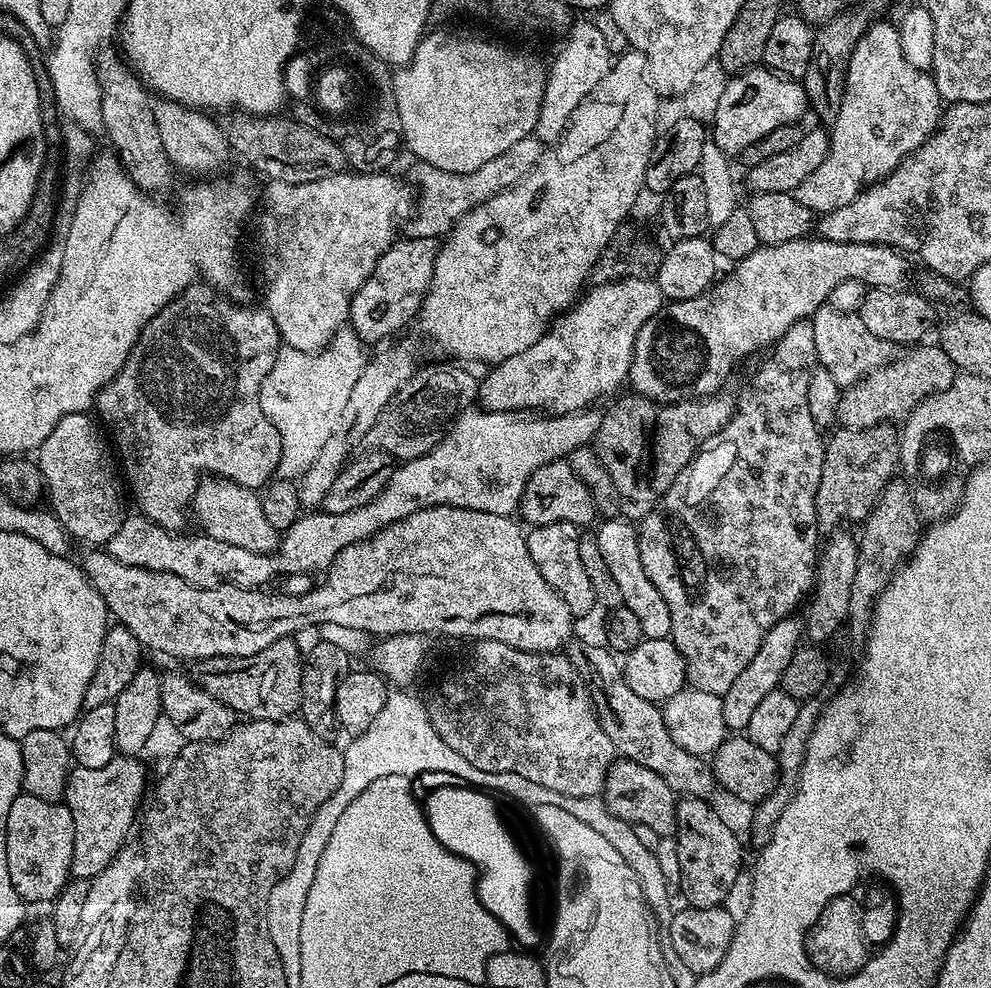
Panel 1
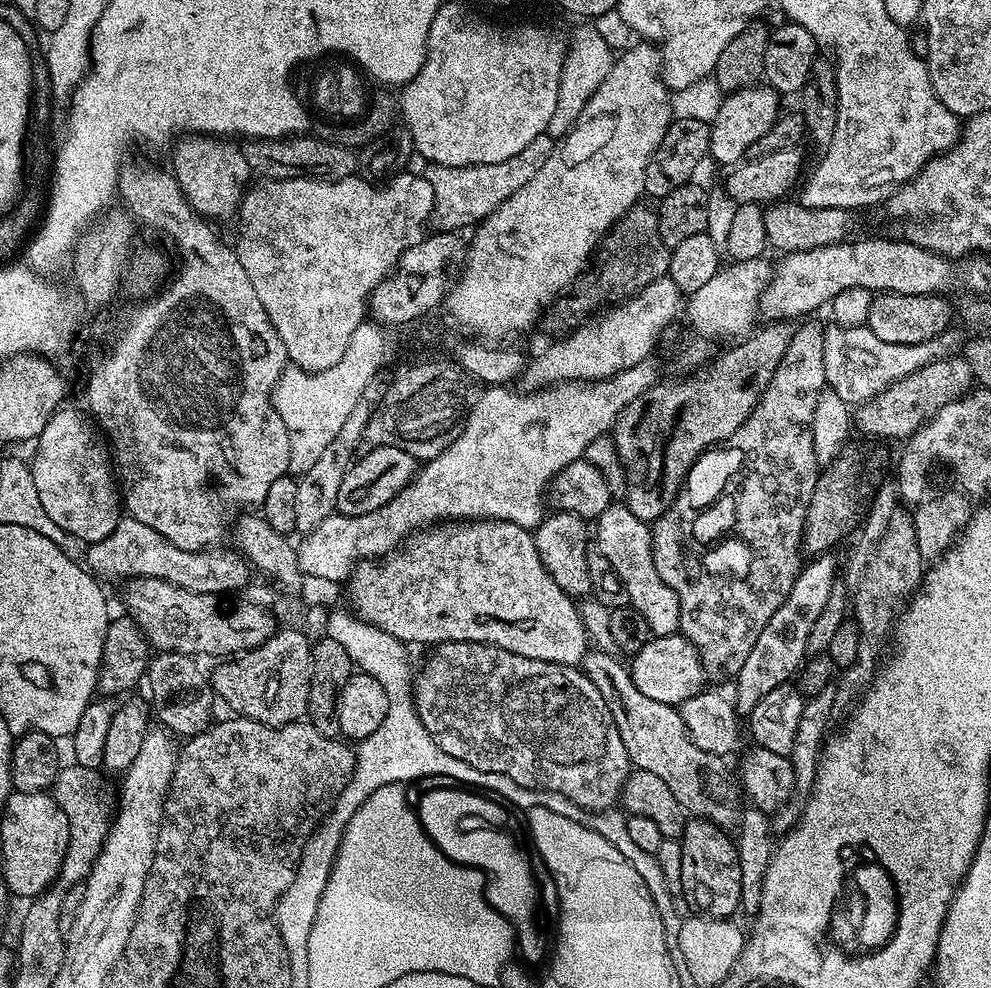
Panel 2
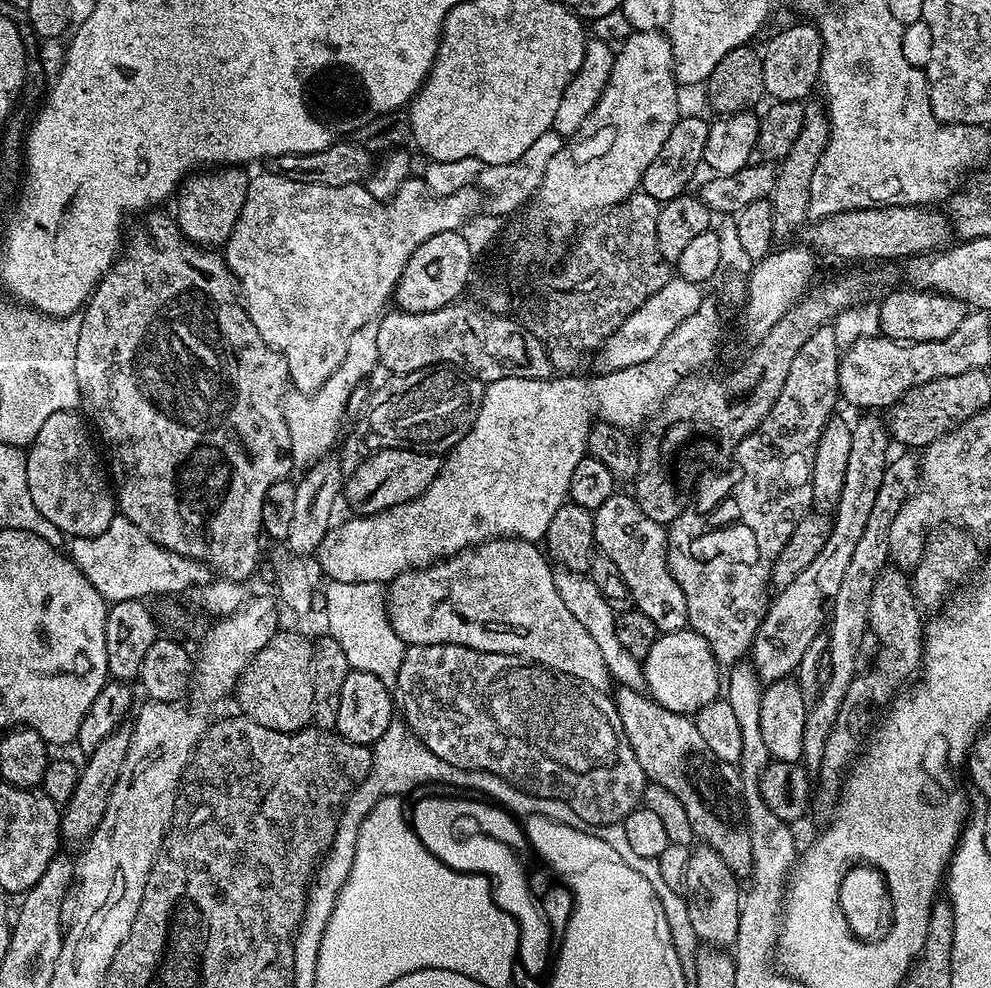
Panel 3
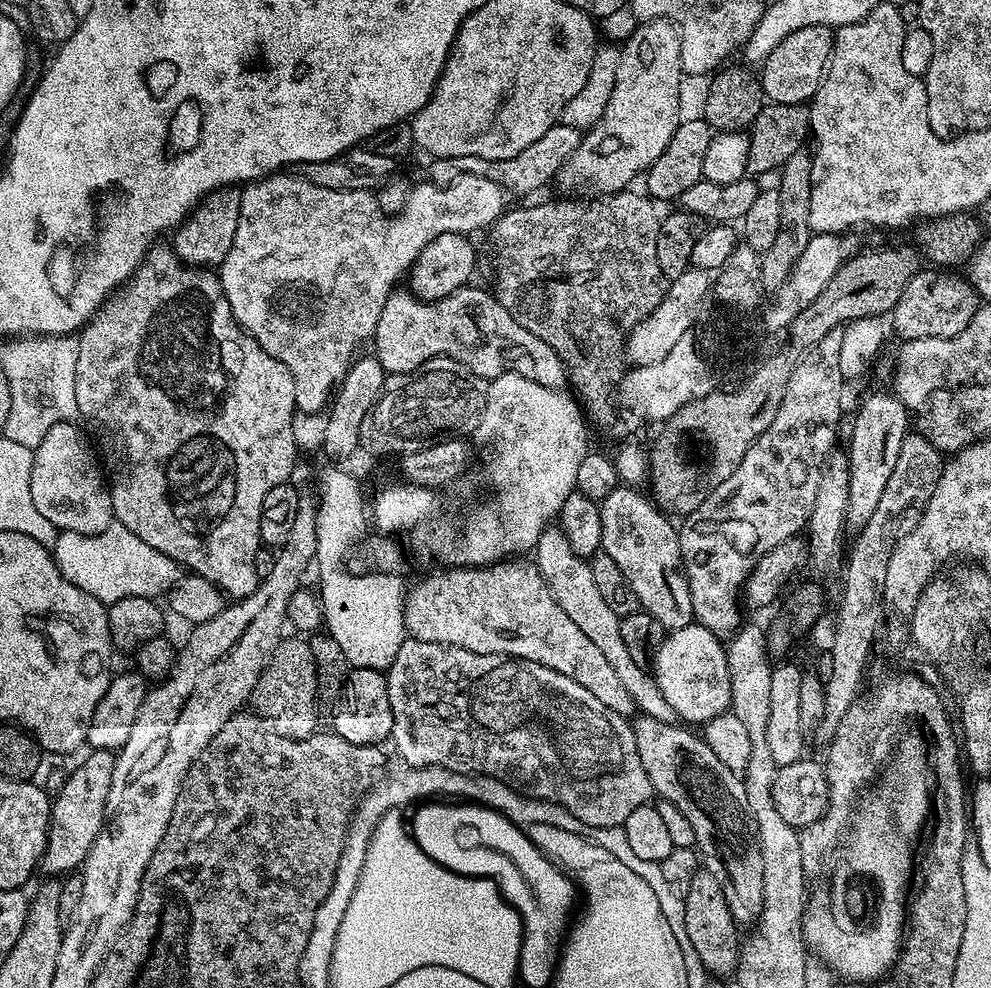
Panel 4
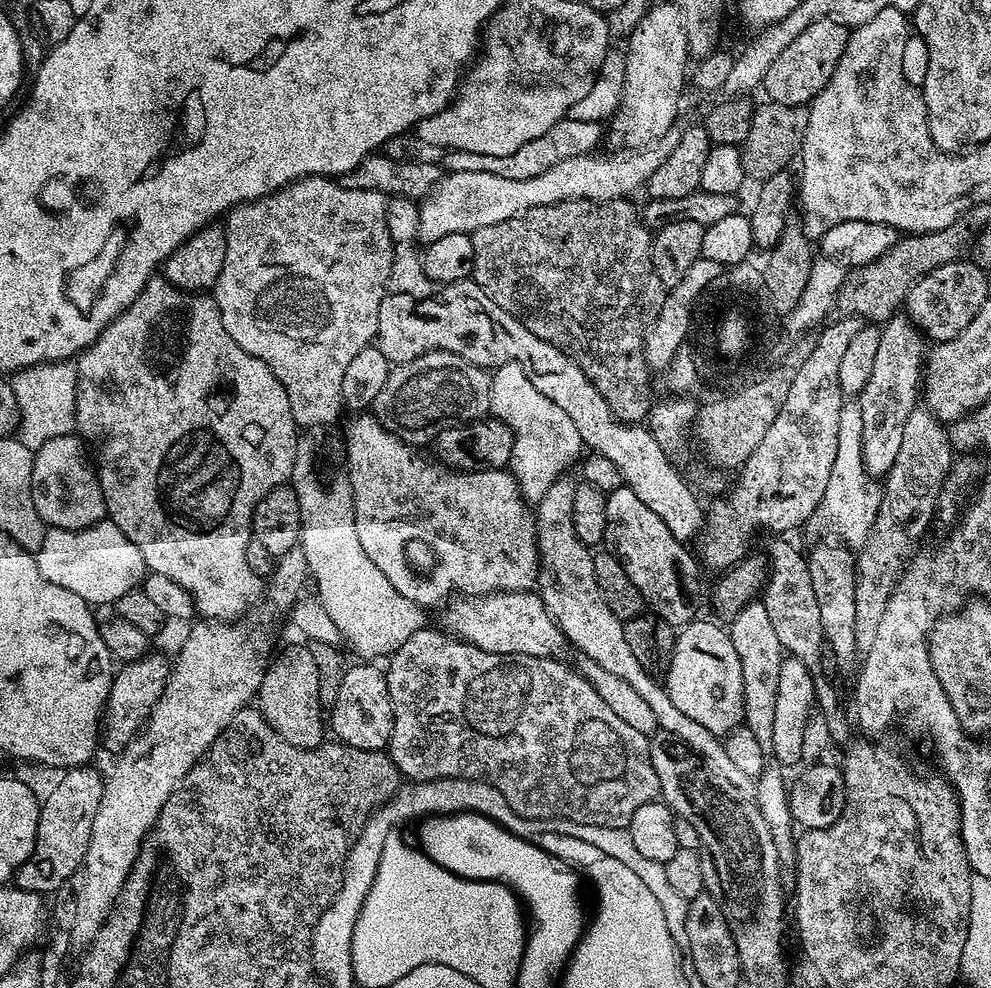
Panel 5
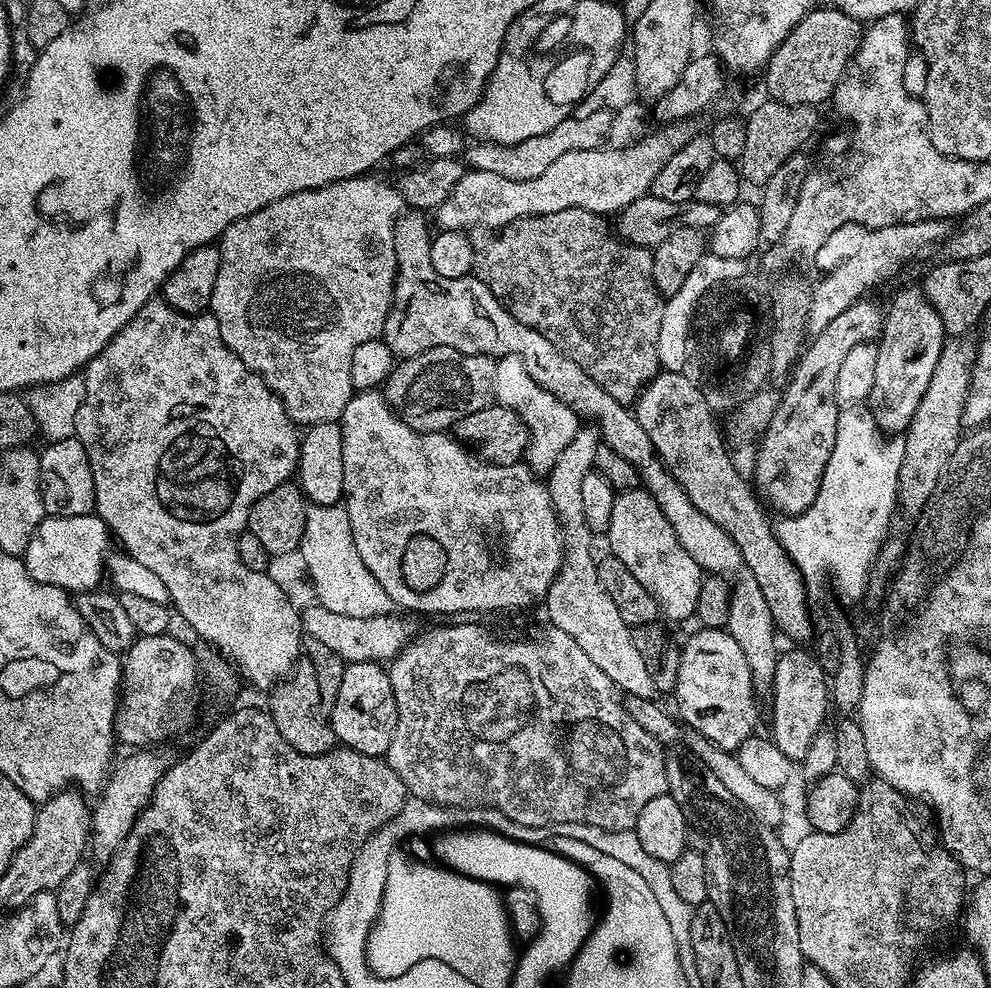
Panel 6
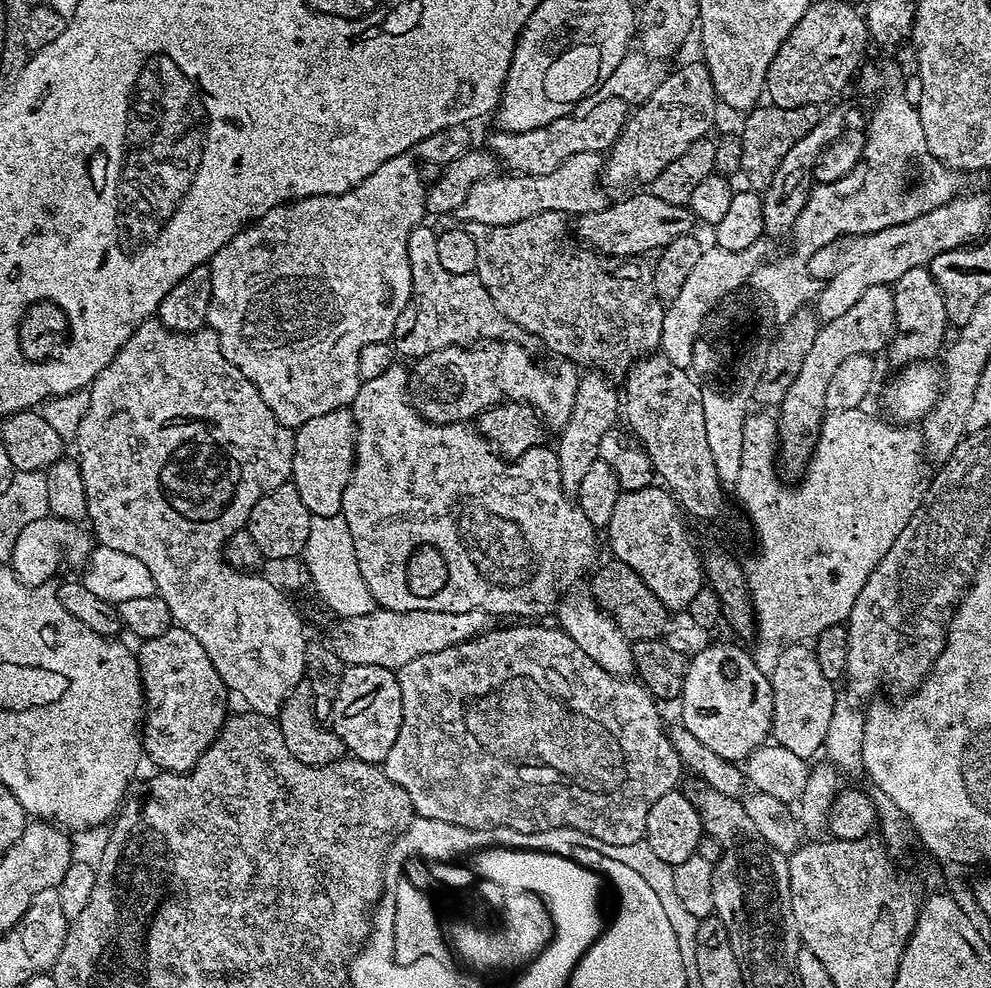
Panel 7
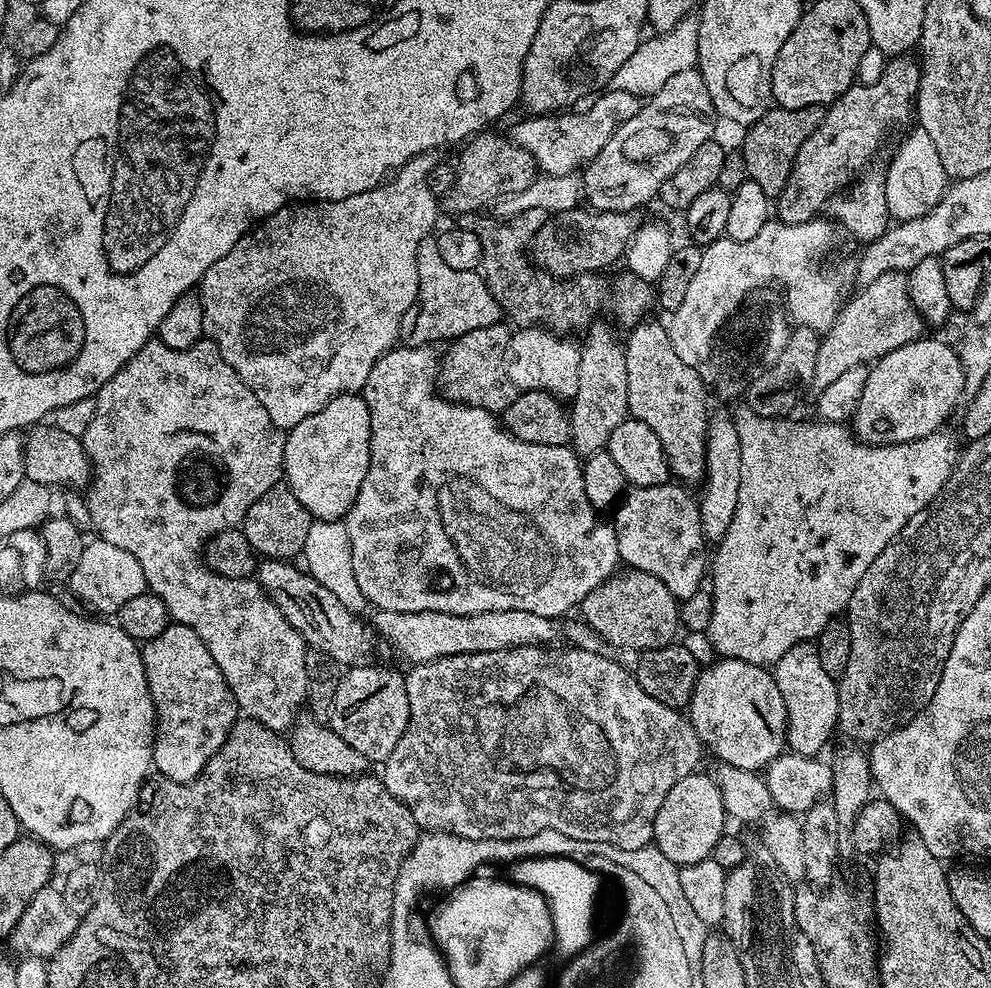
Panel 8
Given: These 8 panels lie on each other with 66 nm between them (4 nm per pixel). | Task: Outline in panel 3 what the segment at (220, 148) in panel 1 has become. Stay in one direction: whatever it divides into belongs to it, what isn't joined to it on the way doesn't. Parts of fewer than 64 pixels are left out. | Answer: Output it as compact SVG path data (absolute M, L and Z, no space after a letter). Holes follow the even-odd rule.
M216 166L184 181L175 201L174 219L190 243L205 250L219 249L230 238L238 214L246 203L249 173L240 166ZM180 200L180 201L179 201Z

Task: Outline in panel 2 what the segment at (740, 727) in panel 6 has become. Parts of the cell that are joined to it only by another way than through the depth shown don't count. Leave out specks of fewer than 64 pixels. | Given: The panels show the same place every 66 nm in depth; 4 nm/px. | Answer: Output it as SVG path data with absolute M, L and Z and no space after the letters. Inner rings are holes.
M679 634L674 636L653 636L642 650L631 657L630 671L634 686L646 694L646 698L654 698L654 702L679 706L685 704L702 691L706 684L704 667L695 646L686 637Z

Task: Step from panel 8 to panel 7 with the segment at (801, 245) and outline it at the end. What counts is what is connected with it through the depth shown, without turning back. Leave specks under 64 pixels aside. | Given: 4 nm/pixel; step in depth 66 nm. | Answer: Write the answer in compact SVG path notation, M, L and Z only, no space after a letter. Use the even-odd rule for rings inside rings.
M715 246L703 249L699 261L695 263L694 270L690 273L690 278L683 283L681 294L664 309L659 347L663 356L670 362L674 362L675 366L688 369L689 349L691 349L697 325L700 324L700 317L708 311L709 305L713 304L717 297L728 292L729 288L735 288L736 284L751 272L756 258L755 249L749 253L743 253L742 250L722 250Z

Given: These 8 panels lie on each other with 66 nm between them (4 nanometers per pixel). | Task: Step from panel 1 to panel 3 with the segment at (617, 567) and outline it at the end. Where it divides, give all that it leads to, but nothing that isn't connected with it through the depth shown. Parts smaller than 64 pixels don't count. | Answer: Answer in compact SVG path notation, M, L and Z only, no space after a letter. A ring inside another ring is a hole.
M613 494L602 502L602 506L594 509L595 547L614 566L618 566L618 574L622 574L622 582L626 582L631 603L650 622L654 622L657 633L677 632L688 627L686 614L686 594L682 594L682 586L674 582L674 574L668 569L668 533L665 525L654 522L654 518L646 518L631 495Z

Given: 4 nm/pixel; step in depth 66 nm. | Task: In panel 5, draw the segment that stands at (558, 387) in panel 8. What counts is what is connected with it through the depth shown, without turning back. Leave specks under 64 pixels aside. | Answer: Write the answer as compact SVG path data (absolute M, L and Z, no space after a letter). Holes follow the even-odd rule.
M504 364L495 369L491 377L489 413L501 420L516 437L510 471L516 477L521 496L529 502L539 502L546 490L554 486L556 479L569 471L568 467L575 462L576 455L578 460L582 452L580 435L570 414L554 406L554 402L538 390L520 364Z

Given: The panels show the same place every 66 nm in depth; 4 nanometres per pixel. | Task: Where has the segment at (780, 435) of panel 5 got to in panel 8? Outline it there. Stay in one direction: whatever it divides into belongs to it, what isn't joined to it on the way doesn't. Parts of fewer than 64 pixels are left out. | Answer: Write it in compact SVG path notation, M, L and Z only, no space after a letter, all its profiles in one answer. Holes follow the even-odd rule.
M907 272L882 274L859 290L860 293L857 291L841 307L835 322L824 333L822 344L818 347L818 359L812 378L812 388L817 393L826 390L826 386L835 382L845 370L850 370L850 366L878 361L900 346L906 346L925 335L924 320L918 314L914 302L910 302Z

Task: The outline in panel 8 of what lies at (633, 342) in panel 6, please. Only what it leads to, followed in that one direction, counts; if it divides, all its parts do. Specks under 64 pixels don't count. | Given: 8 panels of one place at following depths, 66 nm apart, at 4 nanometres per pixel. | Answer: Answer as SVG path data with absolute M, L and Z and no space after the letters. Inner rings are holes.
M526 210L517 216L510 216L504 219L489 214L469 214L459 217L459 227L478 234L478 242L482 242L482 258L480 259L479 271L484 277L490 294L500 304L501 313L513 325L516 326L539 326L549 330L564 330L571 324L583 324L588 326L593 323L594 318L604 307L608 307L622 323L626 326L633 326L649 315L648 307L654 304L654 288L651 283L640 277L631 274L623 274L612 285L608 285L603 275L589 274L586 276L573 276L569 279L557 279L544 268L537 266L533 261L524 257L524 251L532 240L532 235L539 233L544 224L549 223L550 214L546 210Z

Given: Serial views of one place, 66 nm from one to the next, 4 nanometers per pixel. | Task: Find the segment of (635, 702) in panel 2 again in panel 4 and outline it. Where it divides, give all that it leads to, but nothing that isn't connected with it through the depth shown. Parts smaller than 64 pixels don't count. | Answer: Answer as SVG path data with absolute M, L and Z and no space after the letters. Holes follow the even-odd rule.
M643 714L637 715L631 721L632 733L638 746L638 758L642 758L642 766L652 783L652 791L661 800L669 800L682 810L682 815L690 822L696 839L695 847L698 849L699 859L703 867L722 886L726 894L726 906L730 906L730 914L736 919L737 925L755 925L760 919L760 911L764 908L762 898L762 850L760 840L756 837L756 824L750 814L750 806L746 802L746 790L743 779L710 750L710 746L689 727L679 723L660 722Z

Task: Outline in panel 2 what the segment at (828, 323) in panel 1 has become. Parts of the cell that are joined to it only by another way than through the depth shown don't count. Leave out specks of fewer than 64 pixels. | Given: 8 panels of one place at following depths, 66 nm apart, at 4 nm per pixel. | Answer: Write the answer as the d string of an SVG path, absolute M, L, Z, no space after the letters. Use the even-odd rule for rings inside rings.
M866 326L862 328L825 327L822 346L824 383L849 406L865 404L870 398L889 388L896 380L914 374L930 362L951 357L955 353L952 351L956 348L954 332L949 330L944 335L921 344L895 344L882 342L882 338L878 338L878 334L874 334Z

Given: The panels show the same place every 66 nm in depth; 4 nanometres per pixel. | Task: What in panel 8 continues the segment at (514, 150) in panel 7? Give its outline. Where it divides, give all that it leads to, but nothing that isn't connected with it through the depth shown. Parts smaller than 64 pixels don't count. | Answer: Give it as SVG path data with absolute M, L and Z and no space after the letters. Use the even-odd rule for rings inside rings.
M604 90L591 101L592 108L585 112L572 112L576 110L564 110L559 114L532 114L521 124L516 124L510 131L510 139L515 142L519 148L524 148L526 154L534 158L537 169L545 176L570 176L577 170L583 169L585 165L591 163L599 151L610 140L610 136L624 122L638 114L642 105L641 97L634 94L626 94L626 90Z

